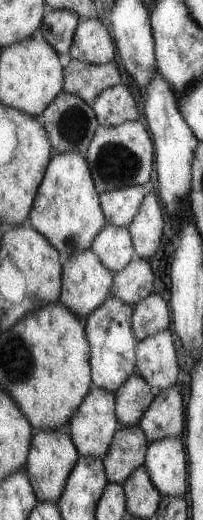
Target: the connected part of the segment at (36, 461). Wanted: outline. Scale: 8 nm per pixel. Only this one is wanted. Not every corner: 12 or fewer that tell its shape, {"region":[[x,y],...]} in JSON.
{"region":[[64,427],[32,433],[24,471],[57,502],[78,451]]}

